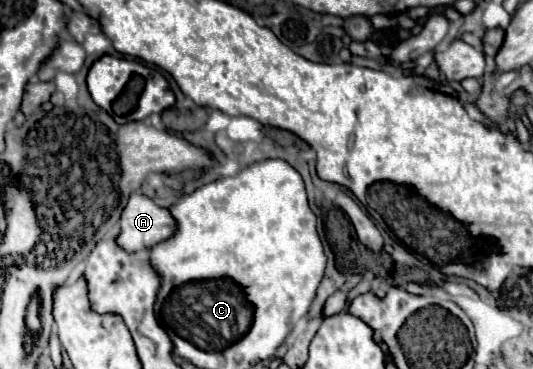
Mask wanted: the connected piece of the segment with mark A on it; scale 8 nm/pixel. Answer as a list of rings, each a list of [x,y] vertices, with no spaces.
[[[132,192],[128,204],[120,216],[120,232],[116,236],[116,244],[138,256],[148,256],[148,250],[166,238],[172,236],[176,228],[174,218],[168,208],[158,206],[154,200]]]

